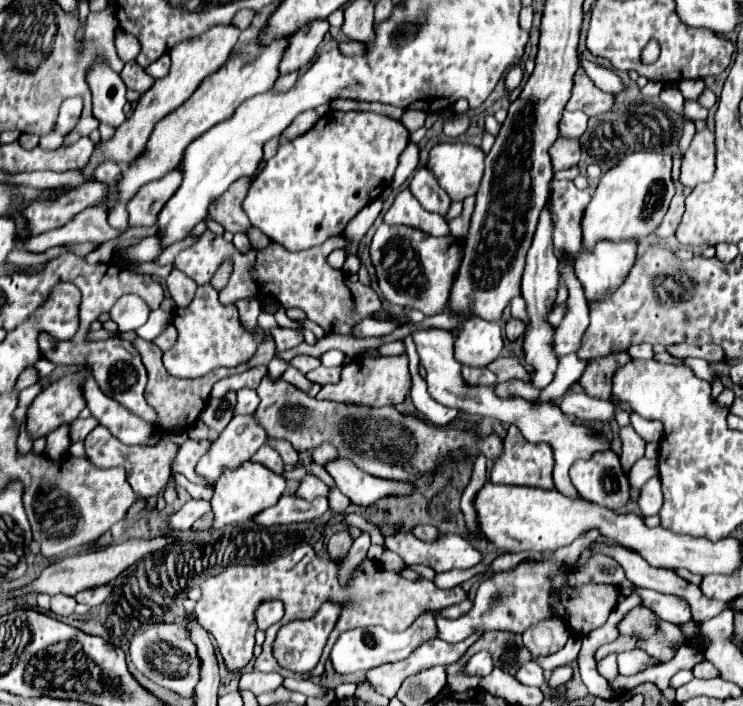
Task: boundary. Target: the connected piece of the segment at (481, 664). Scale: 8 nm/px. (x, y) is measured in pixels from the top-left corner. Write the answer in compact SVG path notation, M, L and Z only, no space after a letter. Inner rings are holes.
M479 651L477 655L473 655L467 663L467 673L469 675L479 675L479 677L485 677L493 671L493 659L487 651Z

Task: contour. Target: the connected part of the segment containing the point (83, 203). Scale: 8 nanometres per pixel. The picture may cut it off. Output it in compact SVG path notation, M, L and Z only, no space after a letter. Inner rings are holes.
M93 181L75 187L71 193L59 197L59 201L43 201L43 205L31 205L31 209L23 211L23 219L31 235L41 235L45 231L63 227L87 207L105 203L105 209L111 211L117 205L117 201L117 187L107 187L105 183L101 185L99 181Z

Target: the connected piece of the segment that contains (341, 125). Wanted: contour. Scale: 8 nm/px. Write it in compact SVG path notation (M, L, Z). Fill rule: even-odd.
M327 111L311 131L293 141L279 143L277 155L253 179L243 199L243 211L253 227L263 231L271 241L281 243L287 251L323 245L329 237L343 233L347 223L391 185L397 159L407 145L409 131L403 129L401 121L371 111Z

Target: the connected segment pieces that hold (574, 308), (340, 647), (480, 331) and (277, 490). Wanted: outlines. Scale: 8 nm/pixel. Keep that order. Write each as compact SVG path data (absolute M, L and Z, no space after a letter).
M572 257L561 259L561 277L569 289L569 299L565 301L567 309L565 309L563 321L555 327L555 333L553 333L553 353L557 357L575 353L575 349L579 349L583 329L587 329L587 301L585 301L581 283L575 277L574 262Z
M465 599L459 605L447 607L443 611L435 611L431 615L421 615L415 619L415 623L401 633L391 633L383 627L371 627L371 629L353 629L353 631L345 631L333 645L331 649L331 663L335 673L339 675L347 675L347 673L357 673L357 671L369 671L373 667L379 667L383 663L395 663L395 661L403 661L413 649L417 649L419 643L433 639L435 635L435 615L445 615L445 617L461 617L465 615L469 609L473 607L473 603L469 599Z
M469 317L459 325L455 339L455 359L461 365L485 367L501 355L503 331L499 323Z
M245 461L235 471L223 473L219 481L215 483L215 495L211 499L211 511L213 511L213 523L209 529L221 529L229 523L243 523L247 519L253 519L257 513L269 509L279 501L279 497L285 491L285 479L277 473L271 473L269 469L263 469L259 463Z

